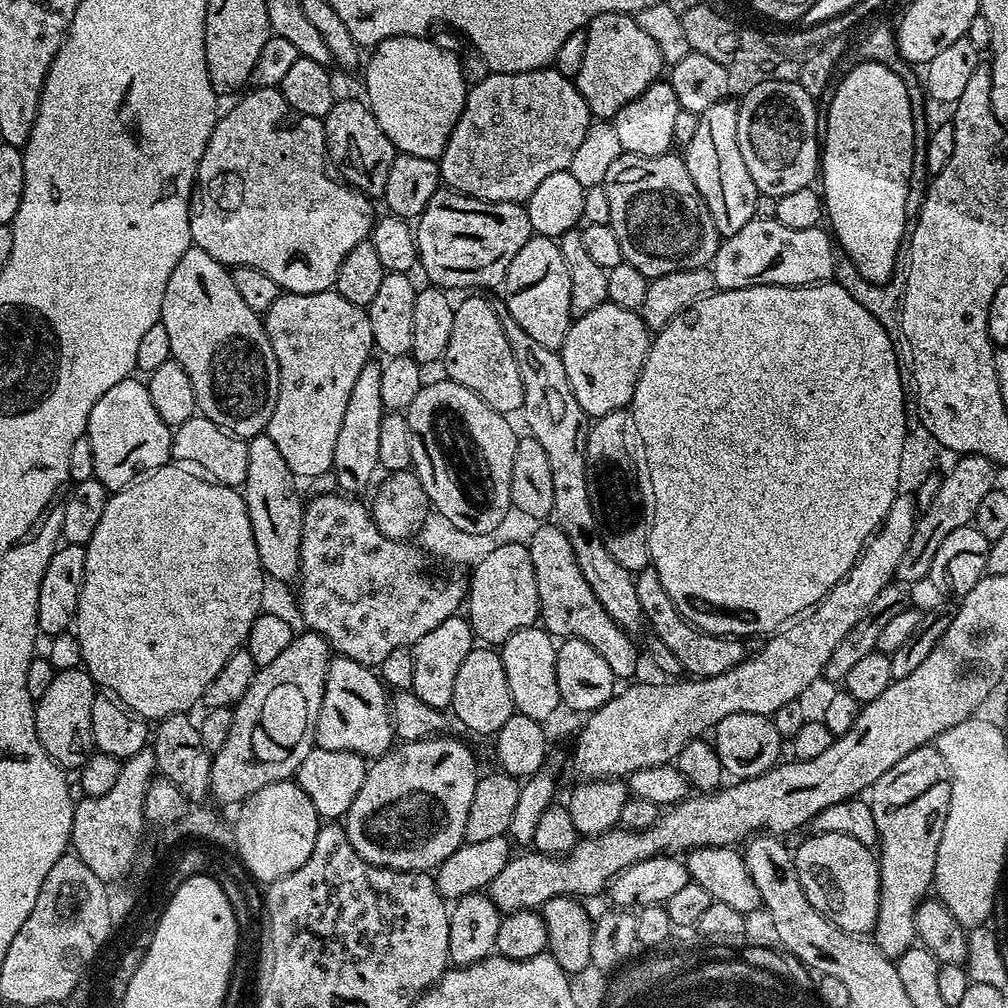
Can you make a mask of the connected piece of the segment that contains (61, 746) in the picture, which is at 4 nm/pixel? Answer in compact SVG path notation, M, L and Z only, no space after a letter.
M70 668L57 671L50 686L46 687L46 692L40 700L35 701L36 733L40 744L48 757L55 760L61 769L79 769L93 747L90 726L93 695L94 681L87 671Z

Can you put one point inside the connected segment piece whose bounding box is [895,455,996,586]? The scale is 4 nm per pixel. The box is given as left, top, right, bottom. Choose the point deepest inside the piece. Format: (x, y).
(954, 506)

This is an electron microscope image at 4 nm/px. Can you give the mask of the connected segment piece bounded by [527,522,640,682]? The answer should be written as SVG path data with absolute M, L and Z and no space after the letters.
M541 523L527 545L530 562L534 562L534 582L538 582L538 602L543 627L556 638L590 642L590 646L594 646L594 650L602 654L602 659L606 661L606 666L610 666L617 681L631 681L635 677L632 675L636 672L636 663L640 660L635 646L632 645L633 639L616 625L610 614L606 614L602 602L594 598L594 590L590 590L590 582L586 582L564 531L557 528L555 523Z

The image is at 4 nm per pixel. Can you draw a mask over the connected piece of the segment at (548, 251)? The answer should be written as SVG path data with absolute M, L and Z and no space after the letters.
M534 234L526 246L514 254L506 270L502 285L503 307L514 318L514 322L518 322L518 326L530 334L530 338L536 339L541 346L559 350L564 345L568 325L573 319L568 305L569 290L570 274L559 243L551 236Z

